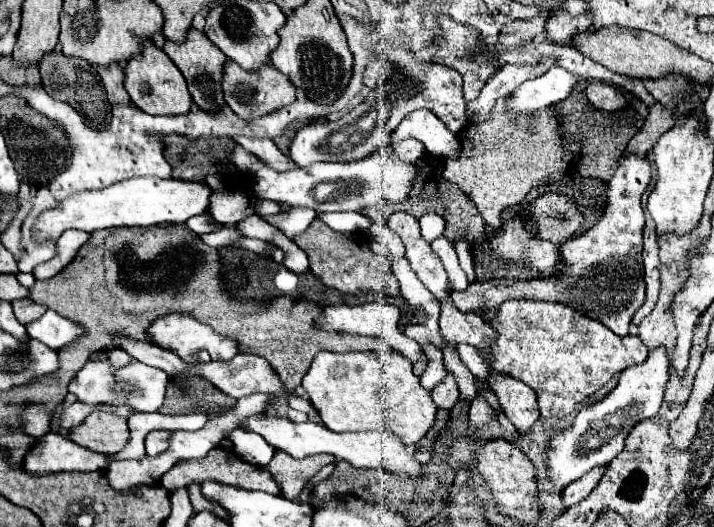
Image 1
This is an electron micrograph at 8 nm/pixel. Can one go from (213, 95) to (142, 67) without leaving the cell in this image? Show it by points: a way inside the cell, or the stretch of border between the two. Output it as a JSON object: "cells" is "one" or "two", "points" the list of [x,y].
{"cells":"two","points":[[162,48],[163,52],[169,55],[169,58],[183,73],[194,106]]}

